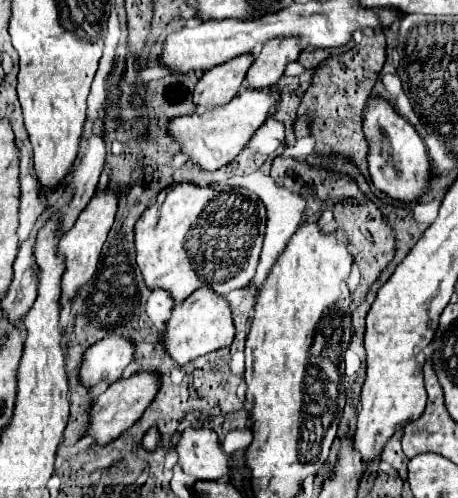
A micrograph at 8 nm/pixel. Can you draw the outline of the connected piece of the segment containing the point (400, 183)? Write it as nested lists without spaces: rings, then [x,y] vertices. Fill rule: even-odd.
[[[370,98],[364,112],[364,134],[370,144],[368,164],[374,186],[396,200],[412,202],[422,196],[430,180],[430,156],[412,124],[398,116],[388,100]]]

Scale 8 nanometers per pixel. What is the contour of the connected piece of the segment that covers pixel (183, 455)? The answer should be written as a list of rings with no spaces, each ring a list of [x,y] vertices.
[[[188,428],[186,432],[180,434],[180,442],[176,444],[174,450],[180,456],[178,464],[182,466],[182,470],[194,476],[196,480],[220,480],[230,474],[230,460],[220,448],[218,434],[210,428]]]

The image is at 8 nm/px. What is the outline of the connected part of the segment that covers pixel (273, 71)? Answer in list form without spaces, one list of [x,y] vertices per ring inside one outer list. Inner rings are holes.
[[[276,38],[268,40],[264,44],[262,52],[254,58],[254,64],[250,66],[246,74],[248,86],[260,90],[260,88],[270,88],[274,86],[280,76],[284,74],[286,66],[294,60],[298,60],[302,52],[300,38]]]

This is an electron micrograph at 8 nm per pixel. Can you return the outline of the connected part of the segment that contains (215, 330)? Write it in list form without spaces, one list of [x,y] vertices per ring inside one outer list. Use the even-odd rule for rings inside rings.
[[[204,286],[204,288],[198,288],[192,296],[188,296],[188,300],[184,300],[174,308],[172,318],[168,320],[164,330],[164,344],[174,362],[188,364],[198,356],[230,346],[234,340],[234,334],[236,334],[236,328],[234,328],[228,300],[224,296],[218,296],[212,288]]]

